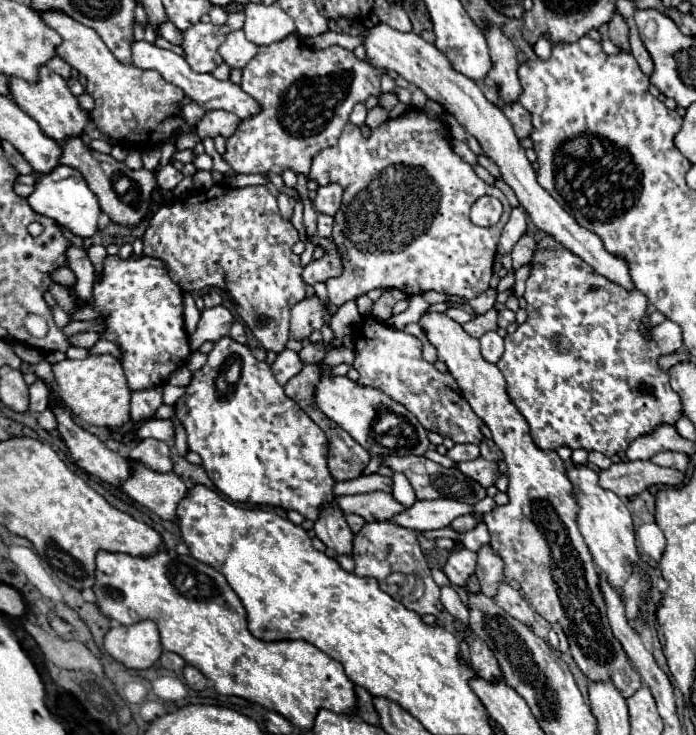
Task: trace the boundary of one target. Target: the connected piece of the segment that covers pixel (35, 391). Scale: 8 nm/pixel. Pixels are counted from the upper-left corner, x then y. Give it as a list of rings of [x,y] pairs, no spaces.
[[[37,380],[31,388],[29,388],[29,394],[31,394],[31,404],[29,404],[29,410],[35,412],[35,414],[41,414],[49,408],[49,390],[45,386],[45,382]]]

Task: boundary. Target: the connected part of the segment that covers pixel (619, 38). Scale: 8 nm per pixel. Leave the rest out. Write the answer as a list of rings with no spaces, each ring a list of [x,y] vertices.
[[[615,12],[613,18],[609,20],[609,36],[613,44],[617,44],[623,50],[629,50],[629,26],[619,12]]]

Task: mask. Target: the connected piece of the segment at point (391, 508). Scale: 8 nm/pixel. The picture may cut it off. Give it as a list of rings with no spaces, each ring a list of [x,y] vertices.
[[[385,492],[341,496],[337,504],[345,514],[357,514],[365,522],[389,522],[393,516],[407,510],[391,494],[385,494]]]

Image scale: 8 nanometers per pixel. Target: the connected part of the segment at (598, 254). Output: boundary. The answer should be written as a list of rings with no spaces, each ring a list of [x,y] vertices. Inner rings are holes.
[[[377,24],[373,26],[373,30],[367,34],[365,40],[365,48],[367,48],[367,58],[373,60],[373,64],[385,68],[385,70],[395,70],[401,78],[405,78],[409,84],[421,88],[431,100],[439,102],[449,114],[453,114],[457,118],[457,122],[479,140],[483,152],[495,160],[495,164],[501,168],[503,180],[513,188],[517,200],[521,202],[523,210],[527,212],[527,216],[531,218],[531,222],[551,234],[557,242],[561,242],[565,248],[569,248],[573,254],[581,256],[585,262],[589,262],[593,266],[595,272],[599,272],[601,276],[621,284],[623,288],[633,290],[635,284],[629,280],[629,270],[625,268],[625,264],[621,264],[621,260],[617,260],[615,256],[609,256],[609,252],[605,252],[601,240],[597,240],[597,236],[593,236],[593,232],[581,228],[573,216],[569,216],[569,212],[565,212],[539,184],[535,178],[535,170],[531,168],[531,162],[525,156],[525,150],[519,146],[519,138],[515,136],[509,120],[505,118],[505,114],[493,106],[489,100],[485,100],[479,84],[473,84],[473,80],[461,76],[459,72],[453,72],[453,68],[449,68],[449,60],[445,60],[445,56],[441,56],[441,52],[437,52],[437,48],[429,42],[425,42],[419,34],[415,32],[397,32],[387,24]]]

